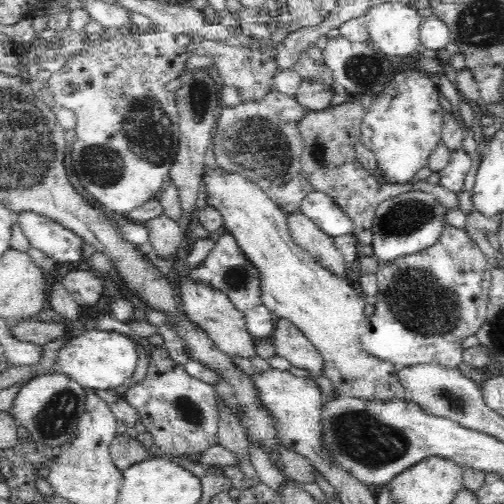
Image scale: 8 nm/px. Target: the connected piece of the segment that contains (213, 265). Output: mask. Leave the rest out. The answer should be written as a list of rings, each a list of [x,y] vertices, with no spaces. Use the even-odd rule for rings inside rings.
[[[222,231],[215,237],[215,246],[210,254],[191,270],[191,276],[203,284],[210,284],[212,287],[220,289],[235,304],[238,311],[243,314],[245,328],[250,337],[255,340],[270,337],[274,330],[275,317],[270,309],[261,301],[260,298],[260,277],[252,264],[242,255],[236,241],[232,239],[228,232]]]

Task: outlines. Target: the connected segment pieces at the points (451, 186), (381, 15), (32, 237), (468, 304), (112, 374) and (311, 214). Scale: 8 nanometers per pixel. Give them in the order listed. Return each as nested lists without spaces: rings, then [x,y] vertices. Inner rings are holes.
[[[463,147],[452,151],[447,165],[438,171],[440,187],[457,194],[462,192],[471,164],[471,153],[465,152]]]
[[[401,3],[378,4],[365,14],[370,43],[394,62],[417,55],[421,16]]]
[[[20,212],[18,222],[29,244],[59,264],[86,266],[83,260],[84,238],[62,224],[34,212]]]
[[[446,223],[444,230],[435,244],[429,248],[422,250],[422,252],[413,253],[411,256],[404,256],[395,262],[390,262],[388,265],[380,265],[376,274],[378,281],[377,302],[375,303],[374,313],[366,318],[363,334],[361,335],[361,342],[366,353],[370,353],[377,359],[384,360],[394,364],[396,367],[414,367],[414,366],[439,366],[450,370],[450,368],[457,368],[463,362],[463,348],[462,343],[469,337],[476,335],[478,330],[482,329],[486,322],[486,308],[488,306],[489,286],[492,281],[493,268],[490,266],[487,258],[478,247],[478,244],[468,236],[468,232],[462,228],[454,228]]]
[[[89,330],[60,346],[53,360],[54,369],[90,391],[116,389],[132,377],[138,360],[136,345],[130,338],[104,330]]]
[[[310,192],[301,203],[301,212],[312,220],[321,232],[330,237],[354,234],[352,221],[324,192]]]

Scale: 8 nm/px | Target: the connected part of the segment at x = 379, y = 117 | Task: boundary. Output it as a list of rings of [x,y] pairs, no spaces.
[[[396,72],[384,88],[379,90],[381,93],[378,93],[370,106],[365,109],[366,114],[361,122],[360,139],[364,141],[366,147],[375,152],[377,172],[384,175],[384,178],[390,182],[388,186],[406,184],[413,180],[418,170],[427,166],[429,155],[441,140],[445,110],[438,99],[440,98],[440,89],[424,72],[404,72],[404,74]]]

